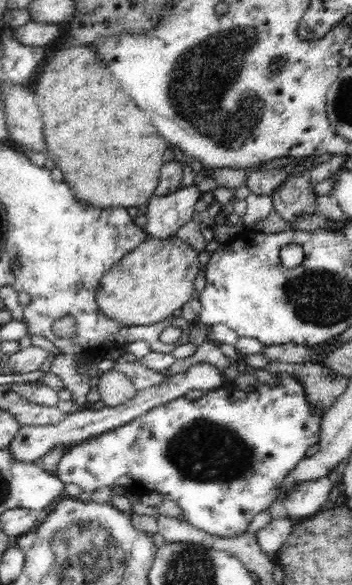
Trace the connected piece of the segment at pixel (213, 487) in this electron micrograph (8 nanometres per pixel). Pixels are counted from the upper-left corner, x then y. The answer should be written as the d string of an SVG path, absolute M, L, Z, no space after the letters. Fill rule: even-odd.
M289 373L275 374L279 379L279 384L275 386L259 385L255 390L245 392L239 389L234 384L223 385L207 392L203 392L200 398L196 400L188 400L184 396L179 396L169 402L160 404L151 410L145 412L141 416L135 417L131 422L119 426L109 432L103 432L101 436L82 442L73 448L68 449L62 454L55 475L65 484L77 484L85 493L95 492L103 487L123 486L127 490L134 490L137 493L157 491L163 494L165 499L177 502L183 513L184 520L194 528L203 530L206 534L218 537L236 537L247 533L249 524L253 522L255 516L263 510L268 510L272 503L277 500L279 494L279 486L283 480L287 478L290 470L295 468L295 465L305 457L307 448L313 444L317 444L320 439L322 416L311 409L311 403L305 397L305 387L301 386L301 382L297 377Z

